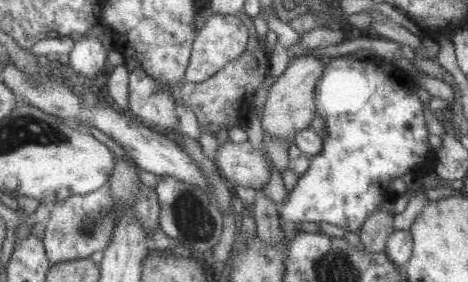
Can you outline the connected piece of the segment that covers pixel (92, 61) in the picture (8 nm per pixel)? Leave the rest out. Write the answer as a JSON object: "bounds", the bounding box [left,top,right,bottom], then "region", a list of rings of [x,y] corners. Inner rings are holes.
{"bounds":[65,31,106,83],"region":[[[91,31],[83,35],[82,40],[74,41],[74,45],[65,59],[69,71],[83,75],[90,83],[89,77],[100,75],[100,69],[106,61],[106,50],[100,44],[98,36],[90,36]]]}

